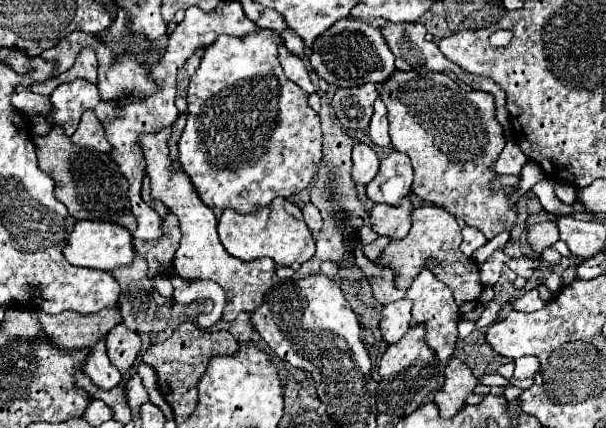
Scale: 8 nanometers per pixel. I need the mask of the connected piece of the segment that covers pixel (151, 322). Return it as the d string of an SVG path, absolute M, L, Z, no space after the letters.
M136 254L134 256L134 262L130 262L130 266L120 266L118 270L112 270L112 276L118 280L120 284L120 300L118 300L118 306L120 306L120 312L122 312L122 318L124 318L124 324L138 332L138 334L144 334L150 338L152 344L158 344L158 342L164 342L172 336L172 332L186 320L194 322L196 320L196 306L182 306L174 300L164 300L162 306L158 306L158 300L154 298L156 292L146 276L146 260Z

